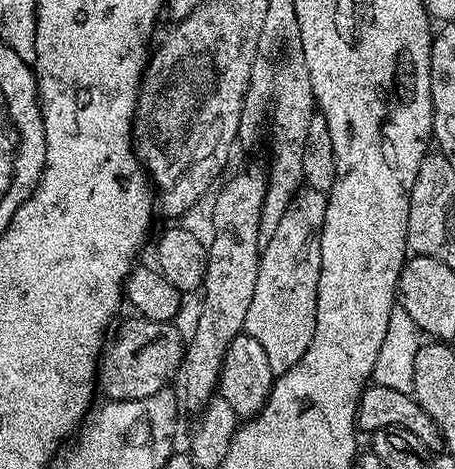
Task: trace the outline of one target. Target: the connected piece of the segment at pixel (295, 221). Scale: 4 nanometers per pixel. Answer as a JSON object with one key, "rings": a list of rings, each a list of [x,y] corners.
{"rings":[[[301,188],[289,204],[289,208],[278,225],[274,237],[262,248],[258,284],[254,284],[254,300],[246,312],[243,333],[254,336],[270,360],[273,375],[279,376],[302,360],[302,352],[310,348],[310,340],[316,327],[316,297],[318,296],[318,276],[320,275],[320,229],[326,216],[328,199],[323,190]]]}

